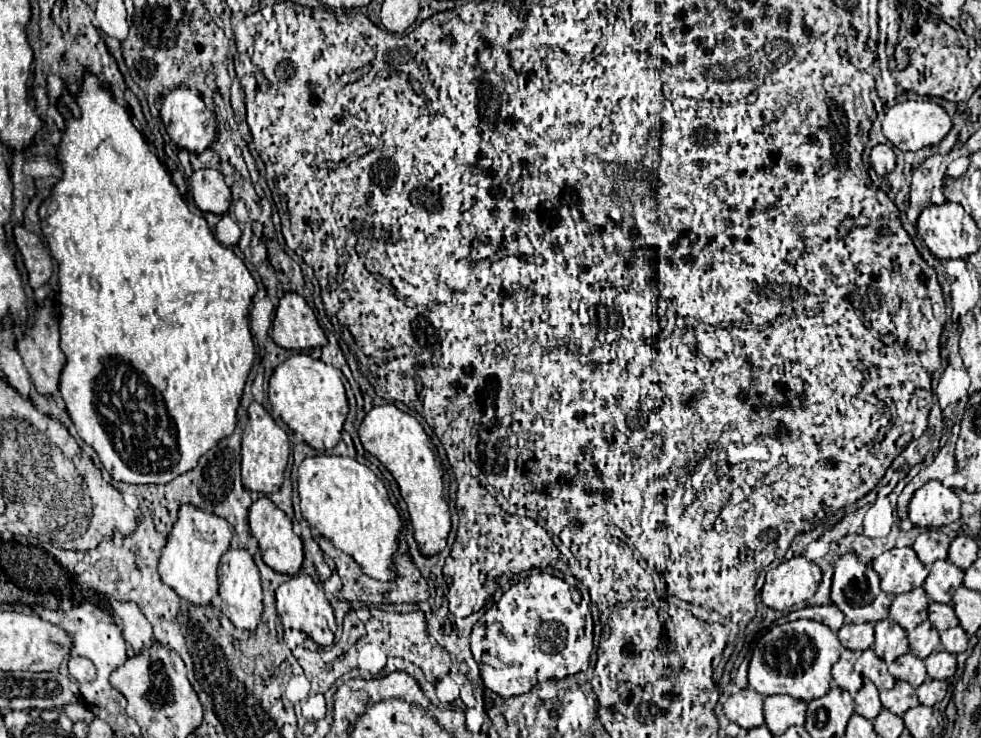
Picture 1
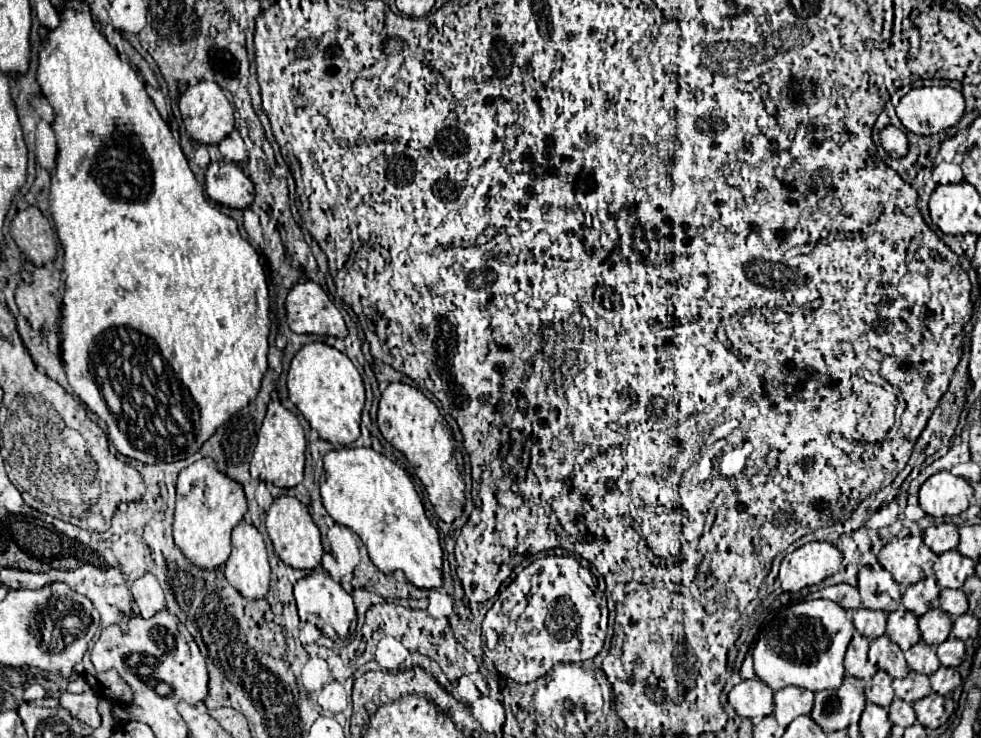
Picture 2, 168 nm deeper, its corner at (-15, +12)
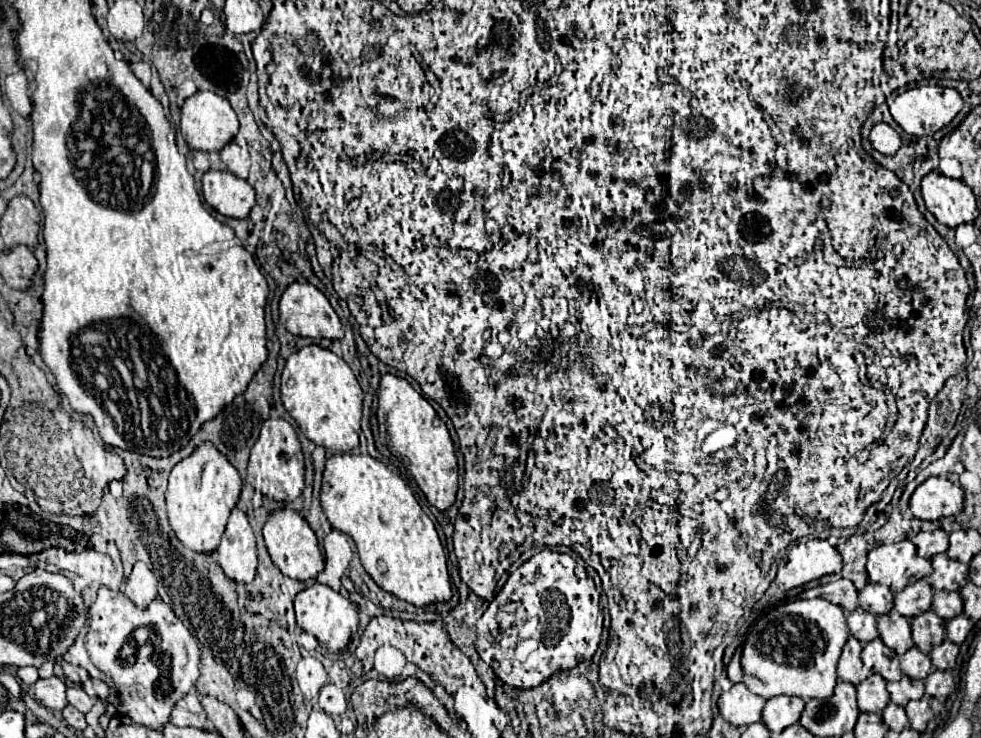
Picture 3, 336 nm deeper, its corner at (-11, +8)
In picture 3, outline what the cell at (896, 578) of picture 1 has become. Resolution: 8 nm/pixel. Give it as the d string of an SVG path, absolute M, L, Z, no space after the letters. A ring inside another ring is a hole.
M902 540L870 550L866 570L870 582L886 584L892 592L900 592L908 584L932 574L932 564L930 560L918 556L916 546L910 540Z

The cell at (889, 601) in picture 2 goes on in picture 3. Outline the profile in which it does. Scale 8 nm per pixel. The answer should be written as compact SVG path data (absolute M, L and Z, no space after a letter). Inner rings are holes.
M868 582L864 590L858 592L860 608L870 612L870 614L888 614L894 606L894 596L888 586Z

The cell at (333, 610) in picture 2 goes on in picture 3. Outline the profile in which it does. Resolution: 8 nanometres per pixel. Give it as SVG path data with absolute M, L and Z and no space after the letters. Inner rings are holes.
M316 582L310 588L298 592L296 598L294 598L294 608L296 608L298 626L302 630L306 630L308 634L314 634L318 638L318 642L328 648L328 652L342 652L342 650L346 650L346 646L349 645L353 635L359 628L356 606L348 598L340 596L338 592L334 592L326 584L318 584Z

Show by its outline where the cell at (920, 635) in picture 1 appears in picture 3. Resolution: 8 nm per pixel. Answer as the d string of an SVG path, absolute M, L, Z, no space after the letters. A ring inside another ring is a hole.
M928 610L916 618L912 618L912 640L914 644L928 654L934 646L938 646L944 640L944 620Z

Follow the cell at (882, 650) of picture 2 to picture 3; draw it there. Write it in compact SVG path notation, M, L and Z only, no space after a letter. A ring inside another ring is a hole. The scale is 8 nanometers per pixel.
M876 638L864 646L862 662L864 662L864 666L868 666L872 672L880 674L888 682L898 682L902 678L896 652L890 650L880 638Z

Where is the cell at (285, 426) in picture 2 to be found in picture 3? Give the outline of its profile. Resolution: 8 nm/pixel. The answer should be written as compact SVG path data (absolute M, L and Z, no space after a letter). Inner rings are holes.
M268 418L262 424L260 438L252 446L250 462L248 462L248 474L250 466L254 468L254 486L264 496L278 500L278 502L290 502L300 496L304 488L304 456L300 448L300 440L294 432L294 428L282 420L282 418Z

